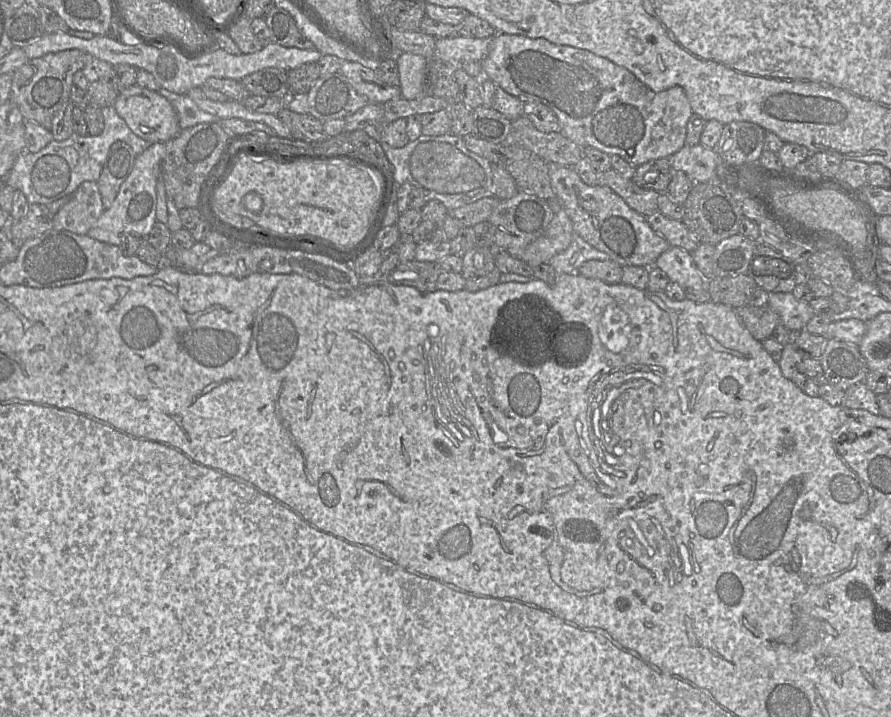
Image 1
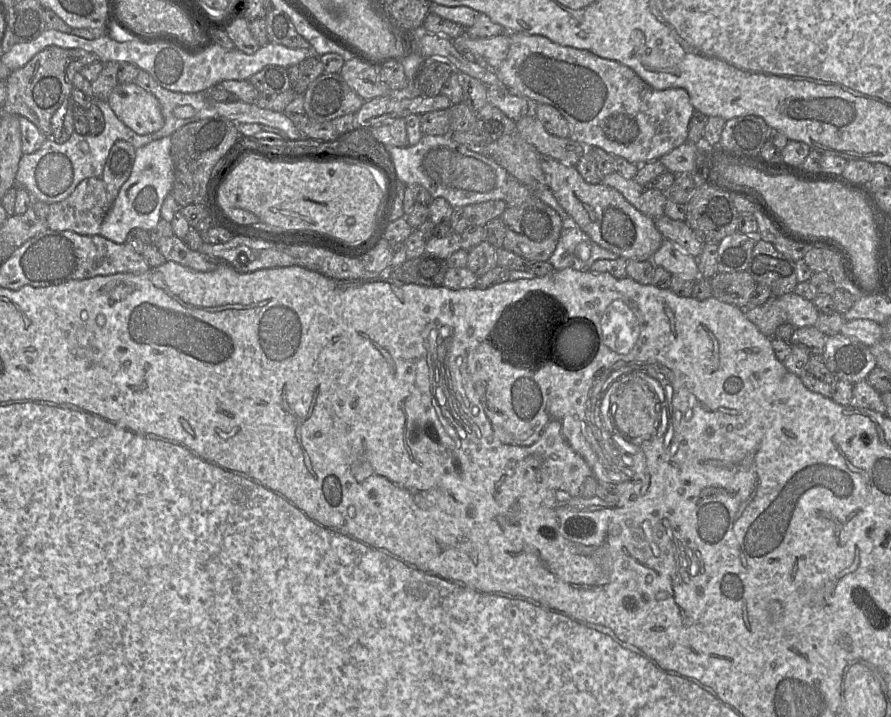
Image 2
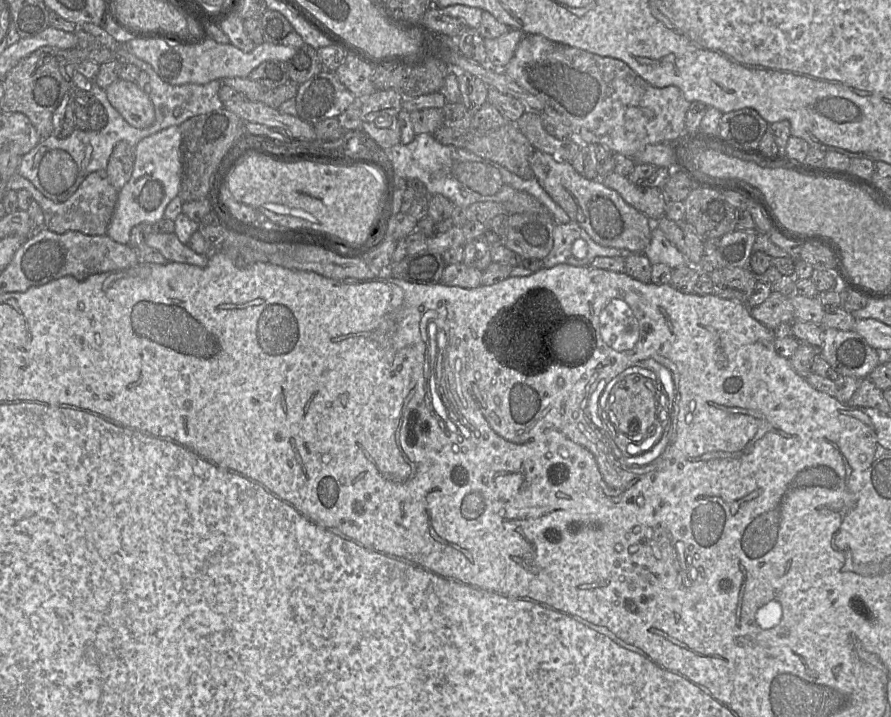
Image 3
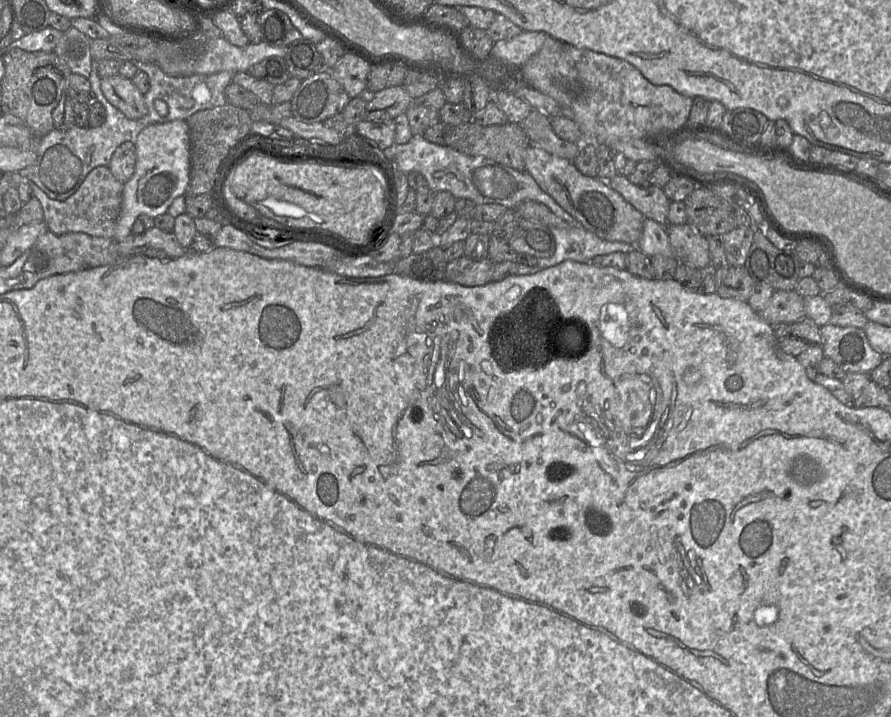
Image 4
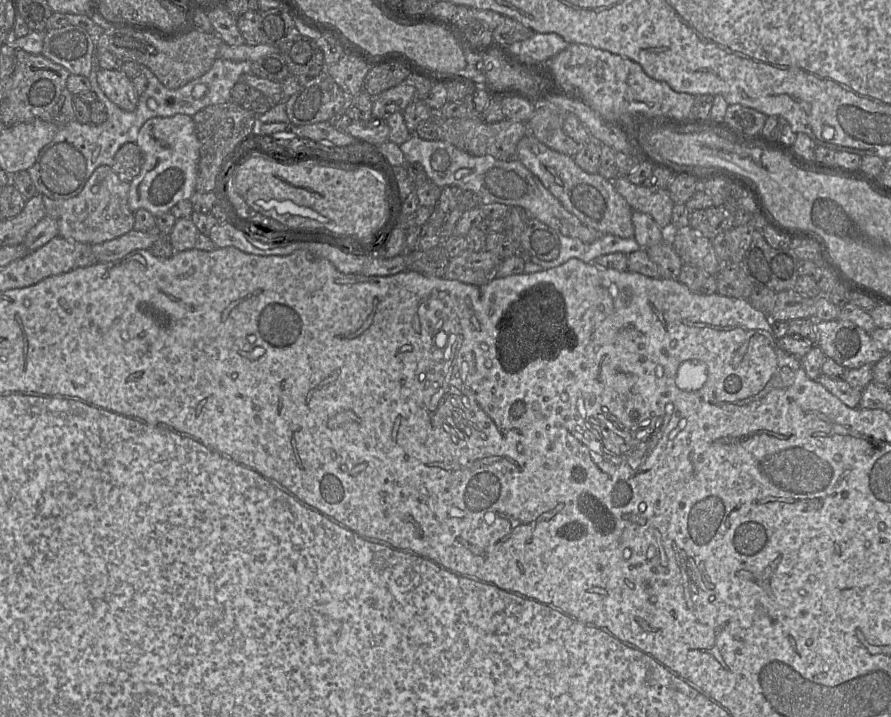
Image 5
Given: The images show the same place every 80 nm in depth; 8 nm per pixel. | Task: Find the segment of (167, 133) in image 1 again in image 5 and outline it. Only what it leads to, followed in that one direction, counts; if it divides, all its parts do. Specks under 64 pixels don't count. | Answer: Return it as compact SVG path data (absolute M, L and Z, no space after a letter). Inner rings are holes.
M99 69L97 82L104 94L121 109L131 112L138 104L132 79L120 70Z

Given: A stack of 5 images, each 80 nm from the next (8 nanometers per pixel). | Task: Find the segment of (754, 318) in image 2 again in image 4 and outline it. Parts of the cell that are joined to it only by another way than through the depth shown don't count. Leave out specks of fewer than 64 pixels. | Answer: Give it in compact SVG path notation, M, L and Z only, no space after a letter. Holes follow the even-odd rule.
M774 291L766 307L758 312L770 325L792 324L806 317L804 298L796 291Z

